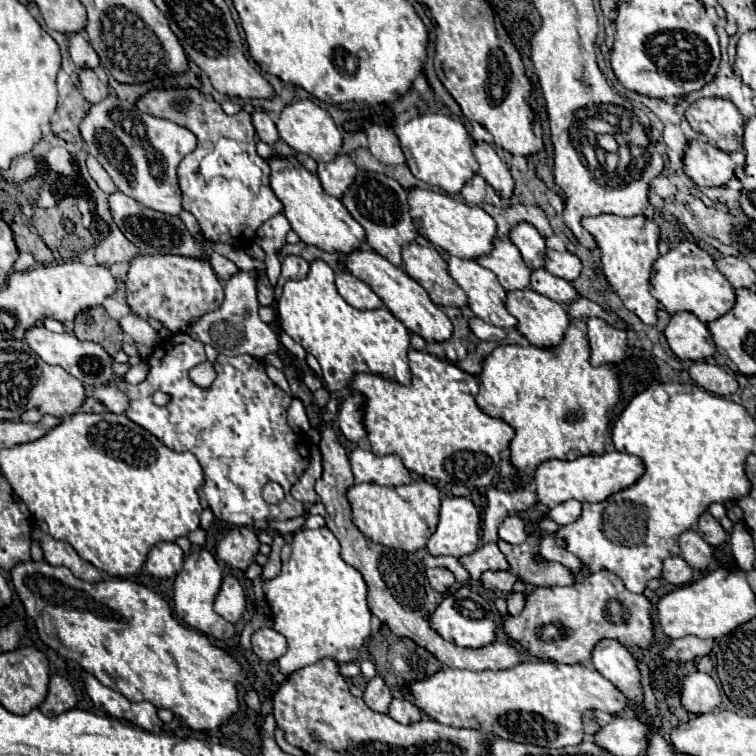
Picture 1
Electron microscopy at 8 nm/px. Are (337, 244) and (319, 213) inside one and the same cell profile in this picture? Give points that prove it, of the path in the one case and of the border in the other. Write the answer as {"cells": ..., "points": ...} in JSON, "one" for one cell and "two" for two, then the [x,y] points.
{"cells":"one","points":[[334,225]]}

